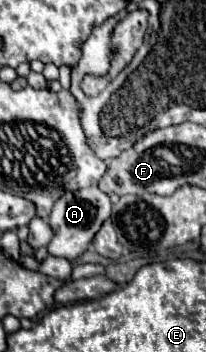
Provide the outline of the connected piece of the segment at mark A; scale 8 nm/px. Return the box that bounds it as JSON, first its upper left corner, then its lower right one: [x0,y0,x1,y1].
[48,187,110,261]

